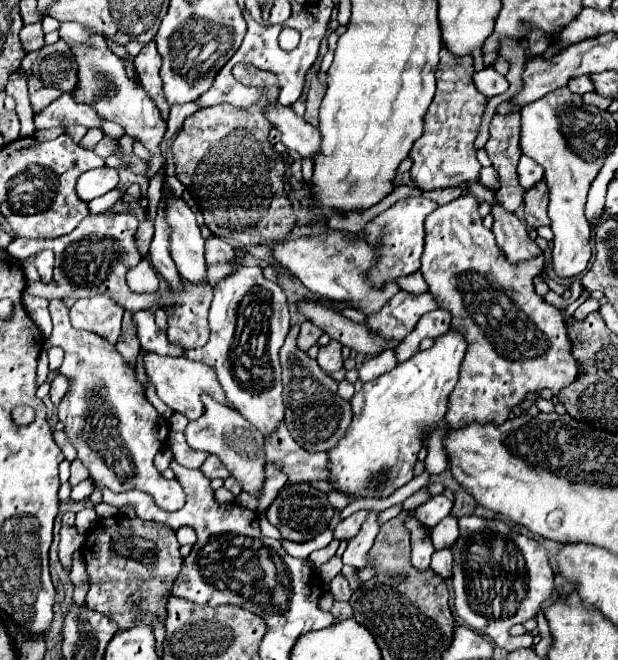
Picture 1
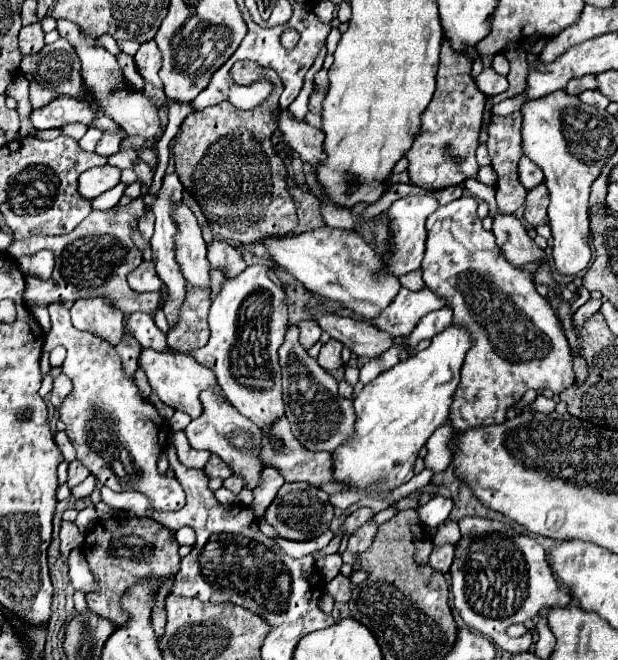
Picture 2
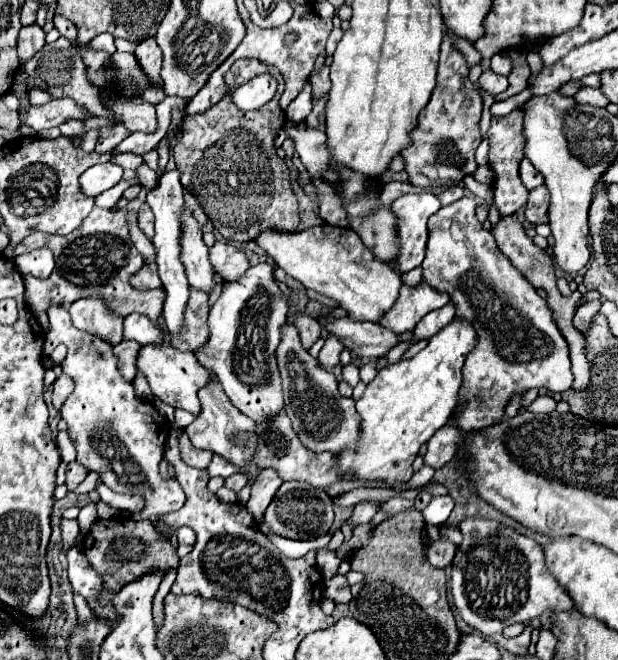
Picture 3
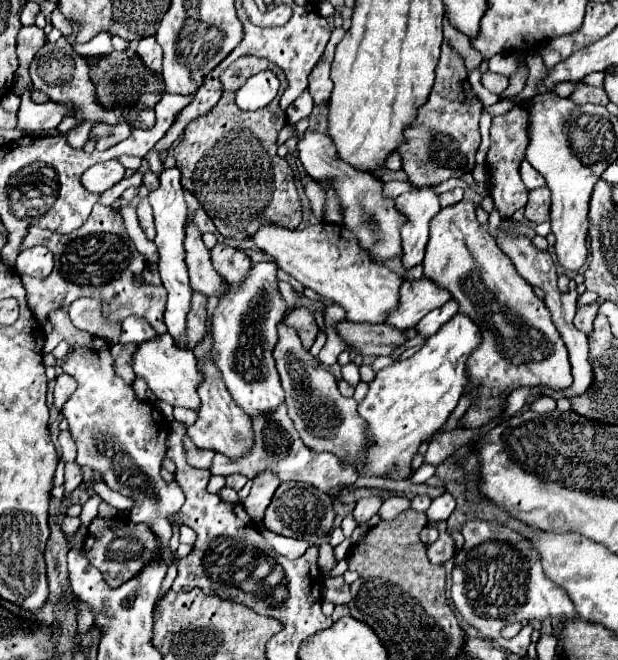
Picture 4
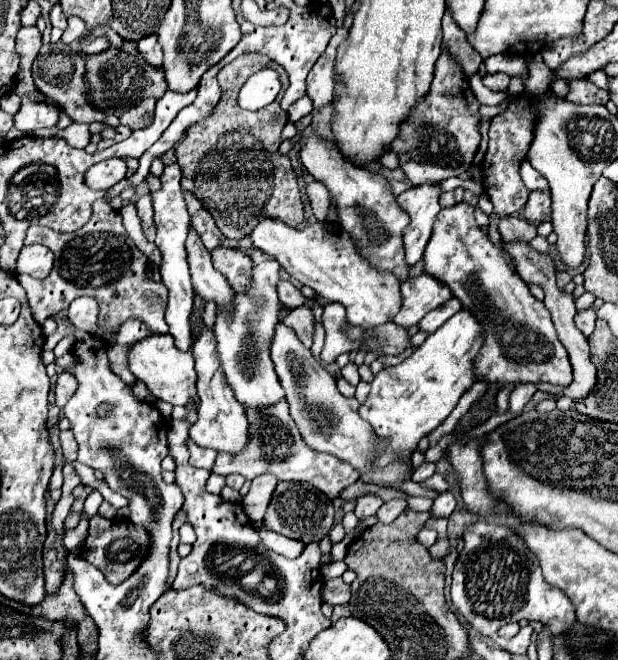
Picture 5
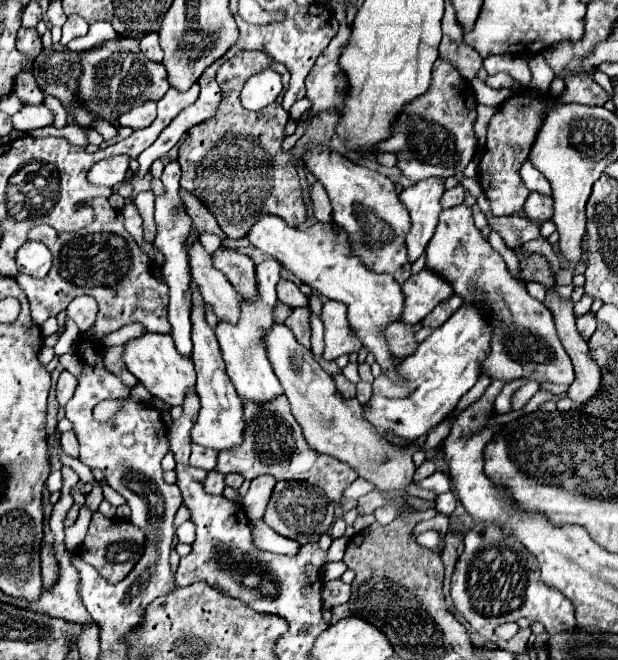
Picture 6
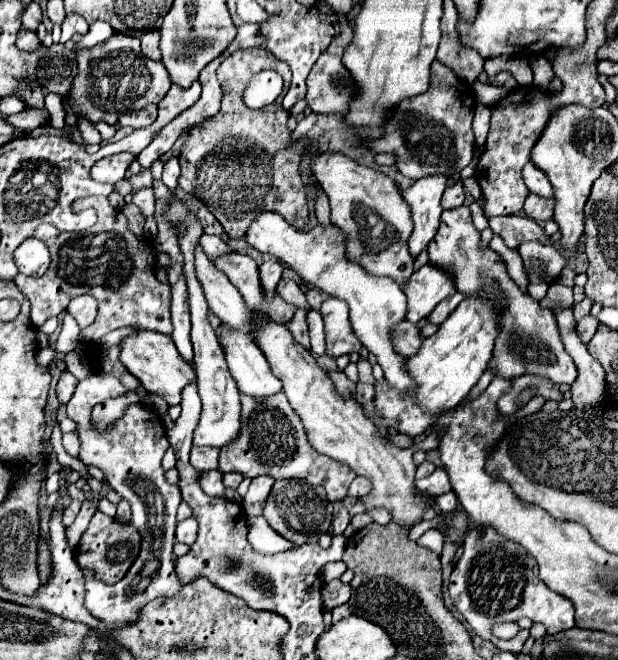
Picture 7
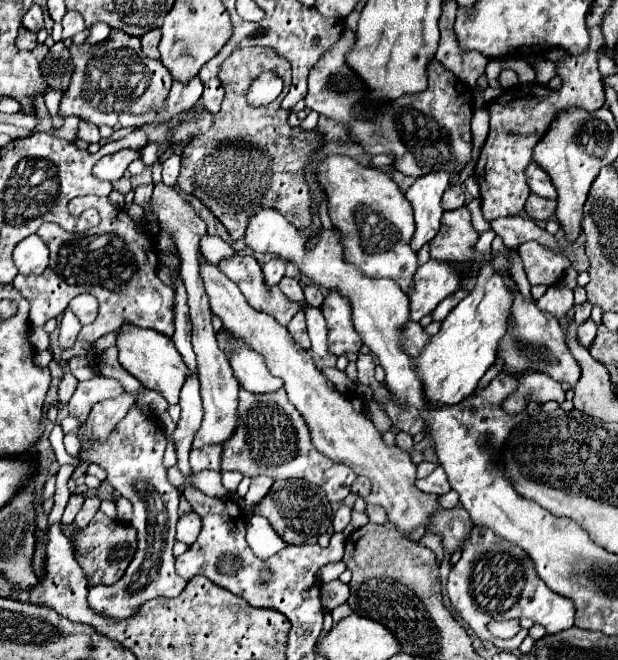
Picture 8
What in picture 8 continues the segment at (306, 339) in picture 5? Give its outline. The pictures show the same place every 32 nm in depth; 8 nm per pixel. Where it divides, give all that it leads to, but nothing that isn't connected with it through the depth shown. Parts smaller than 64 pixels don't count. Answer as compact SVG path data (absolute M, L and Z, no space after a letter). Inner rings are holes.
M302 310L292 318L292 322L288 324L288 330L290 330L290 334L294 336L294 340L304 350L310 350L310 338L308 338L308 332L306 332L306 318L304 318L304 312Z

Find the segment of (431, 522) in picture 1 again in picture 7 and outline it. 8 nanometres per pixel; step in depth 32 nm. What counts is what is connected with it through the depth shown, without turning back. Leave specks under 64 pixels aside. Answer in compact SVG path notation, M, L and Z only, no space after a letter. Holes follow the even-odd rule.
M454 492L442 494L442 496L436 498L436 506L438 506L440 512L452 512L458 506L458 496Z

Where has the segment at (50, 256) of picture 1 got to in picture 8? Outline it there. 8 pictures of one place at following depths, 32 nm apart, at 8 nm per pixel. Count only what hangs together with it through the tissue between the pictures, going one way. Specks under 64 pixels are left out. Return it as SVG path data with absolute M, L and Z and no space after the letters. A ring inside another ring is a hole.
M32 234L14 248L14 264L20 274L40 275L48 266L48 248L40 236Z

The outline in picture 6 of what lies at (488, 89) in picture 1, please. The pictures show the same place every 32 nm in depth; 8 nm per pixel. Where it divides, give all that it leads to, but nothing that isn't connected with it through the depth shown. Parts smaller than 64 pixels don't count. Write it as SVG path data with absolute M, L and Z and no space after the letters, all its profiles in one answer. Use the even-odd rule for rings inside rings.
M500 72L500 74L494 74L494 76L488 76L486 78L486 84L492 86L492 88L512 88L514 84L514 78L506 72Z

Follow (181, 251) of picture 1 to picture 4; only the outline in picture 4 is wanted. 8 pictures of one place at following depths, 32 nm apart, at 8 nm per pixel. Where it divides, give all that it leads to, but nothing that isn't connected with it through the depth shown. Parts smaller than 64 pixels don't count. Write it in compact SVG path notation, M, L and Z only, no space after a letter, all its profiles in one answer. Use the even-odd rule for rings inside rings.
M188 222L188 228L186 228L184 250L186 250L186 266L190 272L192 288L196 292L202 292L206 298L212 298L212 296L216 296L218 300L224 298L228 292L228 284L212 268L210 250L204 246L202 236L192 222Z

